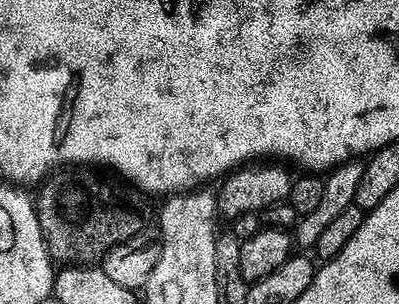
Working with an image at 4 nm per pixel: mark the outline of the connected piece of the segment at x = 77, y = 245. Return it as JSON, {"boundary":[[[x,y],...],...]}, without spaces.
{"boundary":[[[59,172],[41,186],[42,194],[36,197],[38,222],[46,249],[55,262],[63,261],[61,264],[66,267],[97,266],[116,246],[126,244],[148,229],[142,218],[143,198],[121,184],[109,185],[101,181],[94,173],[97,172]]]}

